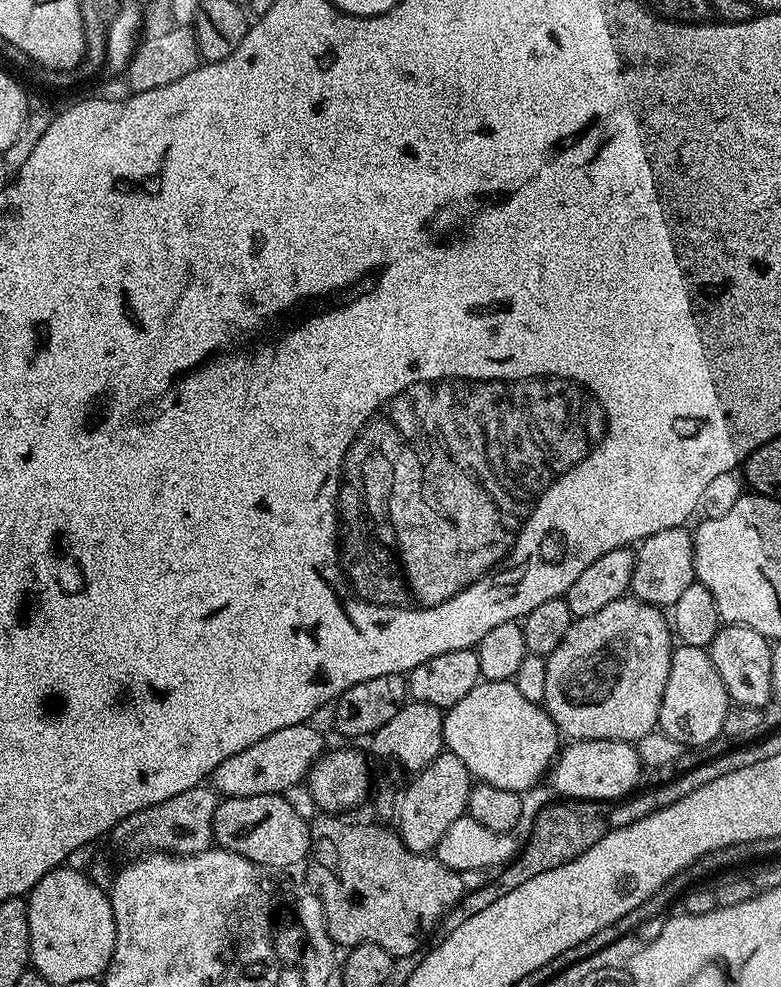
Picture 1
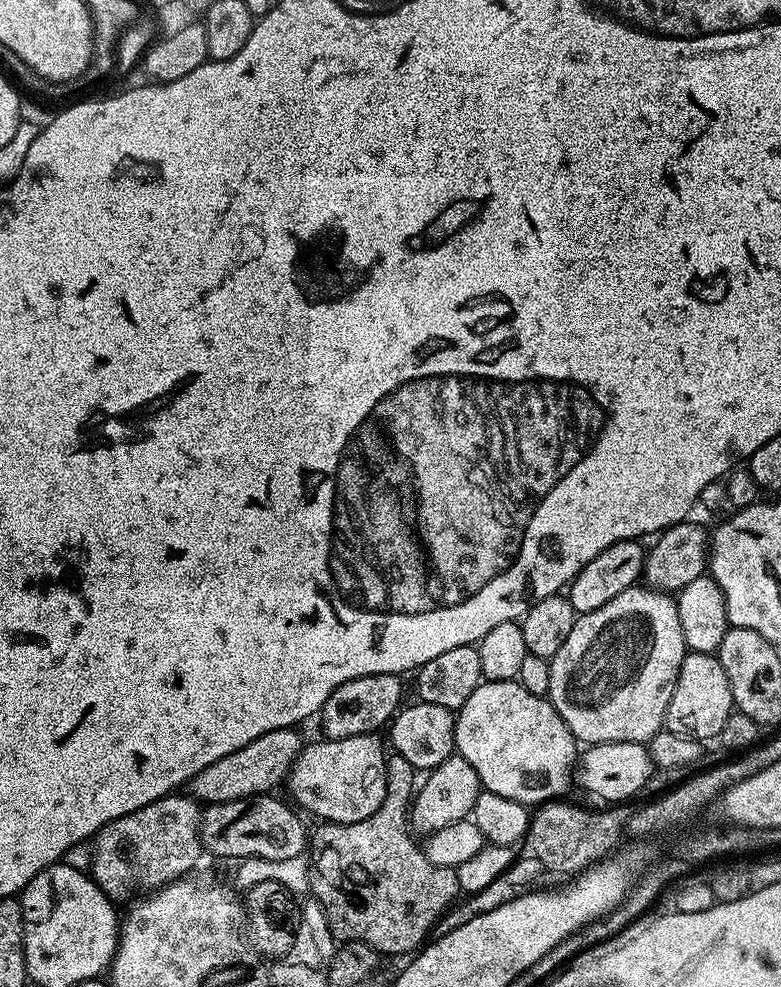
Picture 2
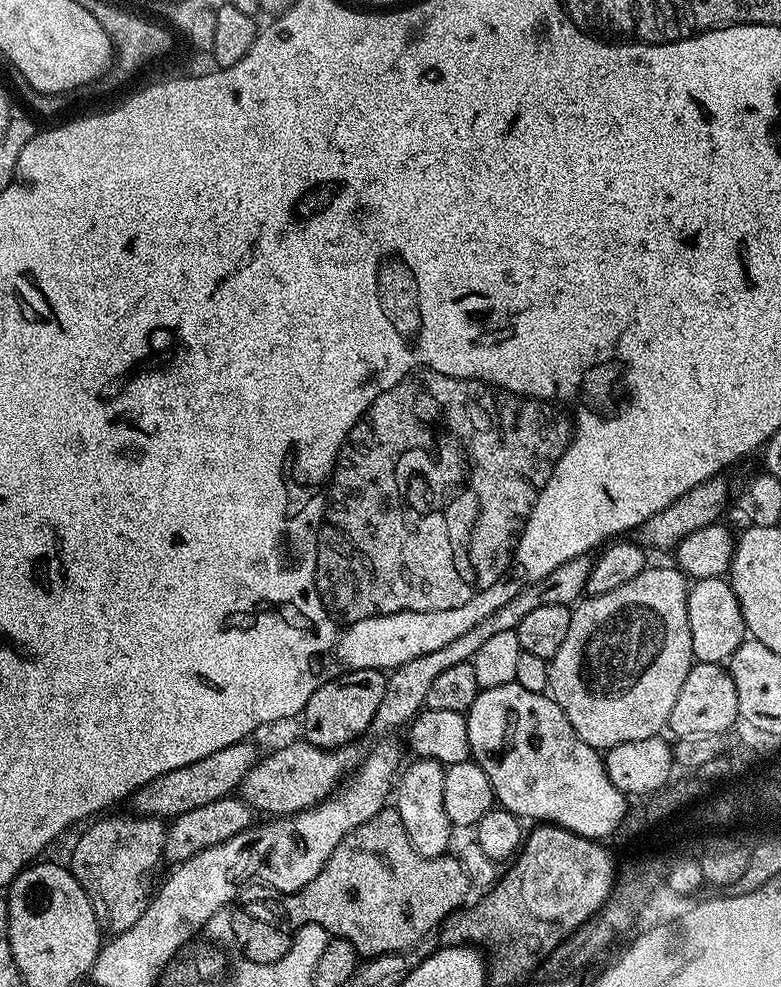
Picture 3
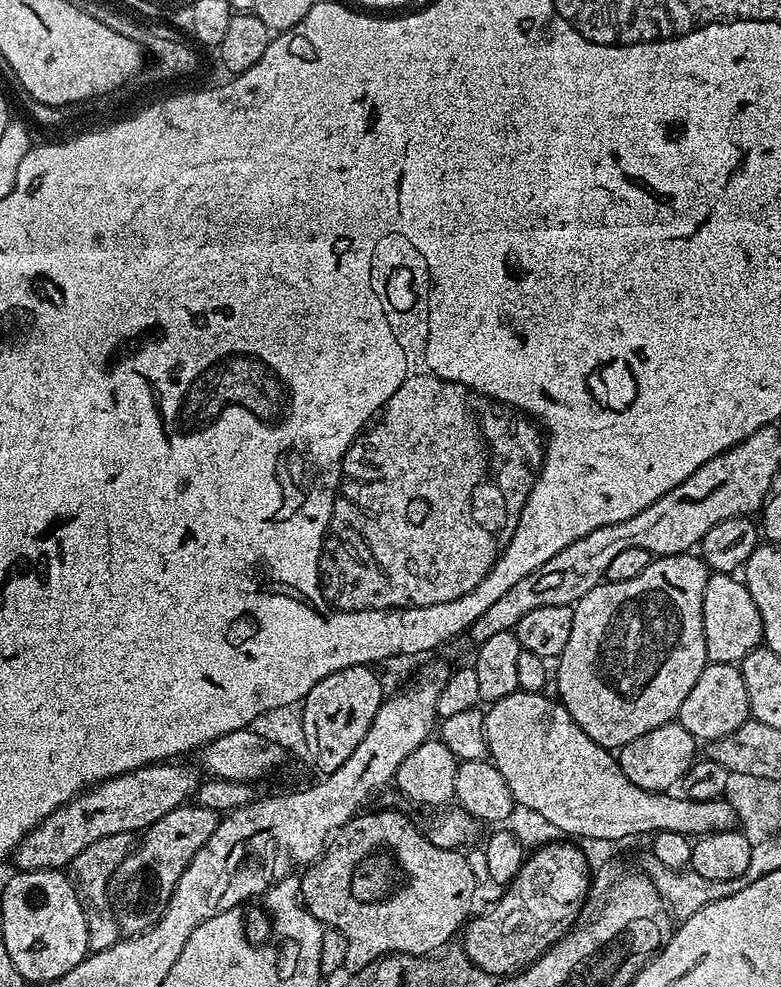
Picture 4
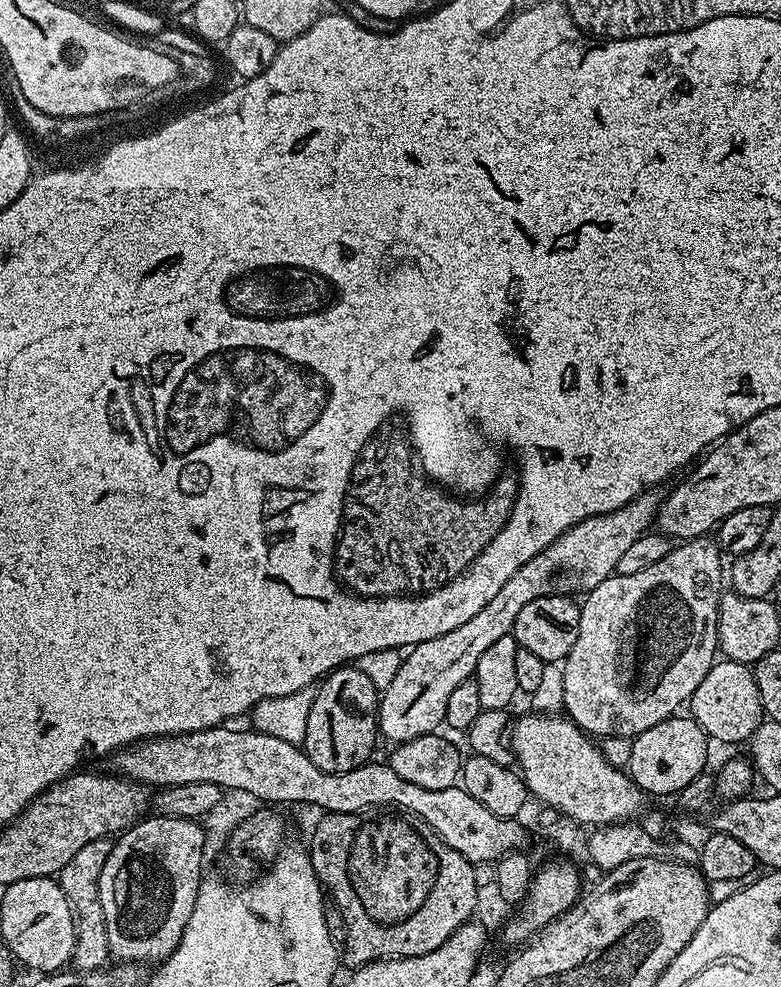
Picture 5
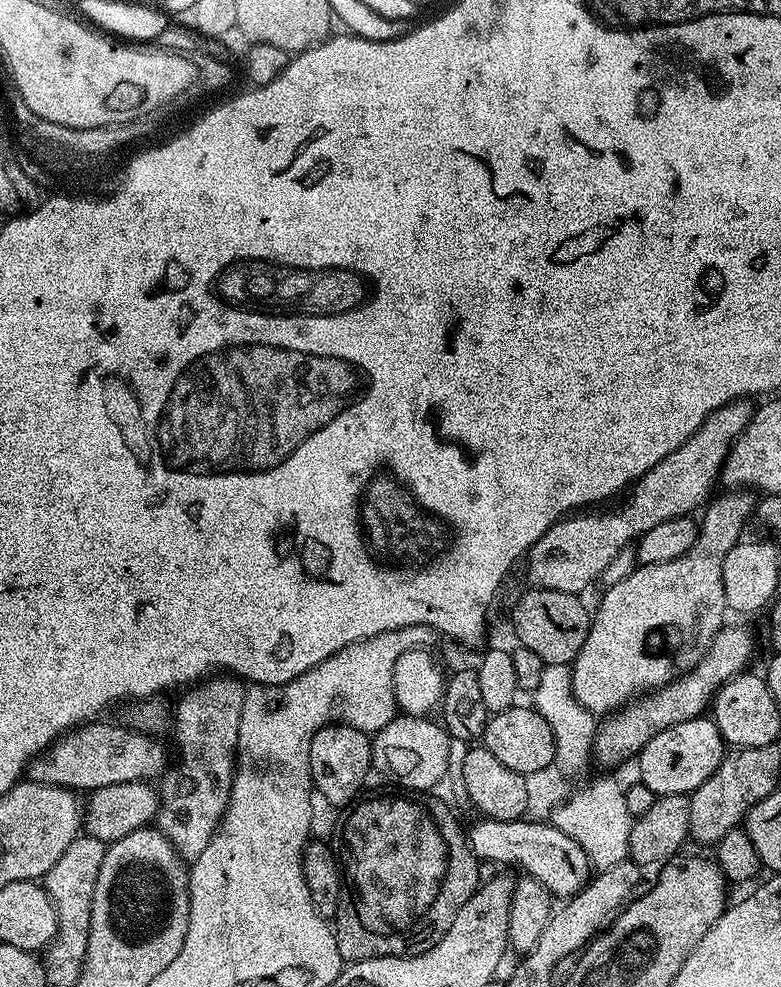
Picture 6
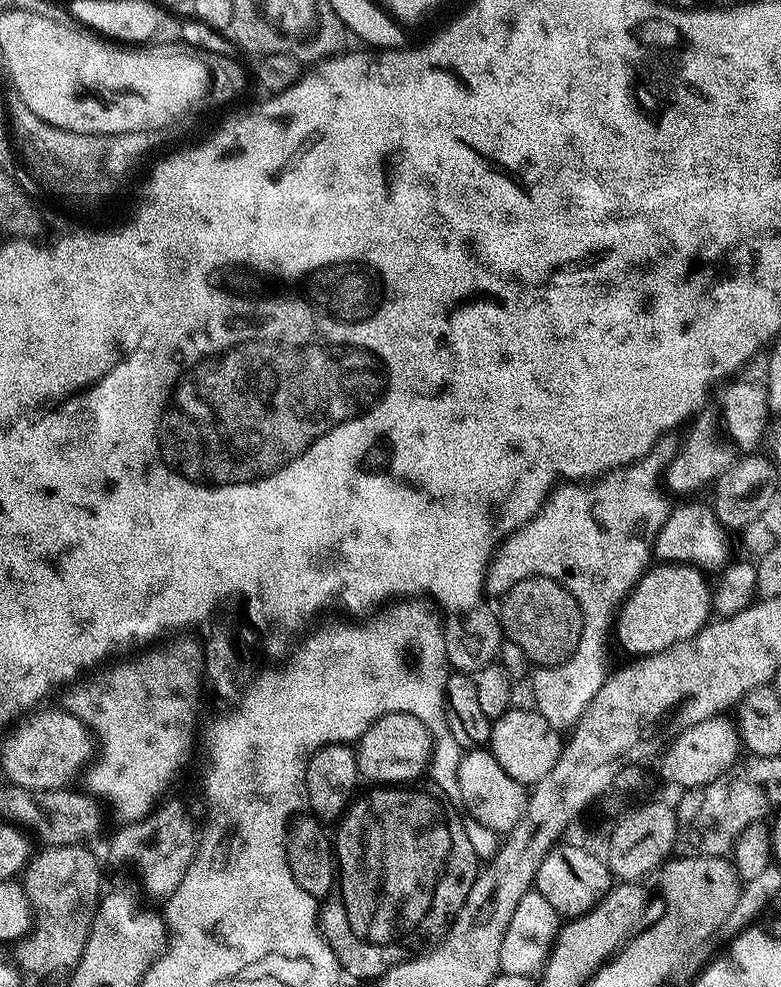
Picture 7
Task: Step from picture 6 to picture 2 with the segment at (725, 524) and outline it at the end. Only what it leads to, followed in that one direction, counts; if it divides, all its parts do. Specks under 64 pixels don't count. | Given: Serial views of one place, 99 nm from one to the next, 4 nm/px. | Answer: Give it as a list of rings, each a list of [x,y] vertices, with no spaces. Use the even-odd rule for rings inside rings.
[[[652,586],[640,587],[622,590],[618,598],[610,598],[610,602],[606,602],[606,606],[598,606],[598,610],[579,613],[574,626],[570,626],[566,642],[562,642],[558,654],[548,661],[550,690],[547,699],[551,700],[577,741],[584,743],[585,740],[585,745],[606,742],[644,744],[664,728],[670,694],[674,694],[674,686],[678,682],[678,670],[686,655],[686,645],[675,599],[667,591]]]

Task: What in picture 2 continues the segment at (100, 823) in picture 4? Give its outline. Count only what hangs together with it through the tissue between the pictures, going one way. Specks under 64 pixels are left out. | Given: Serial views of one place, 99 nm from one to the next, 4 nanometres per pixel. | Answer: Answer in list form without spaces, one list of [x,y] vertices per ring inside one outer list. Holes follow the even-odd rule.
[[[279,728],[273,732],[254,738],[242,750],[234,750],[234,754],[226,754],[226,758],[218,758],[218,762],[210,762],[190,781],[190,796],[201,805],[221,804],[231,800],[247,800],[249,796],[267,793],[279,779],[287,775],[289,768],[302,747],[299,731],[291,728]]]

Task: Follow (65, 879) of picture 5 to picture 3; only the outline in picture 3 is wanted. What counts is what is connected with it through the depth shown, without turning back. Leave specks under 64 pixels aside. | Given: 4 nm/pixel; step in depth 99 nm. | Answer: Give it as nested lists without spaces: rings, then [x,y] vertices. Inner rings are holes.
[[[109,815],[89,823],[89,828],[81,834],[80,841],[72,848],[70,871],[76,875],[76,881],[92,899],[101,925],[108,927],[109,924],[113,933],[125,932],[130,926],[134,926],[134,922],[138,922],[138,918],[142,918],[154,895],[152,875],[160,860],[165,859],[164,847],[168,841],[168,830],[163,819],[131,815]]]

